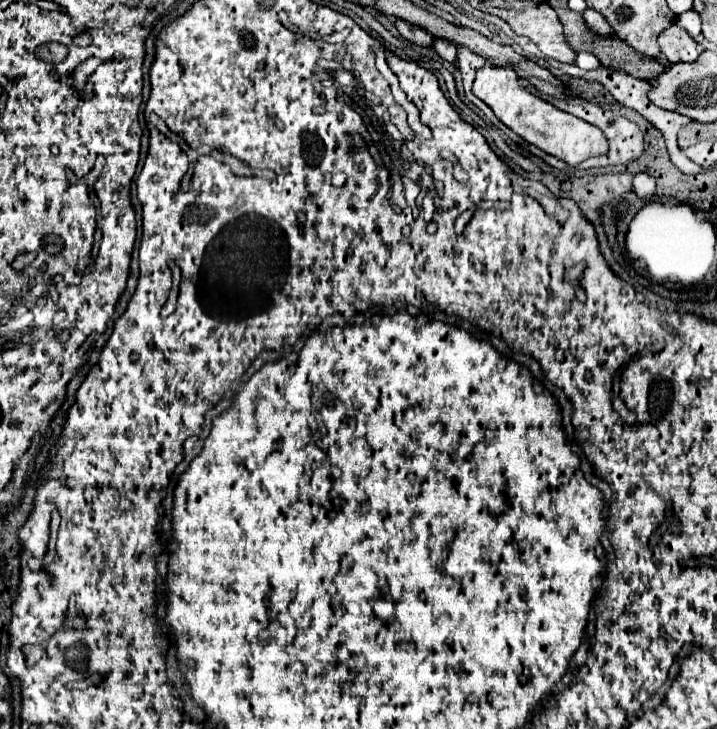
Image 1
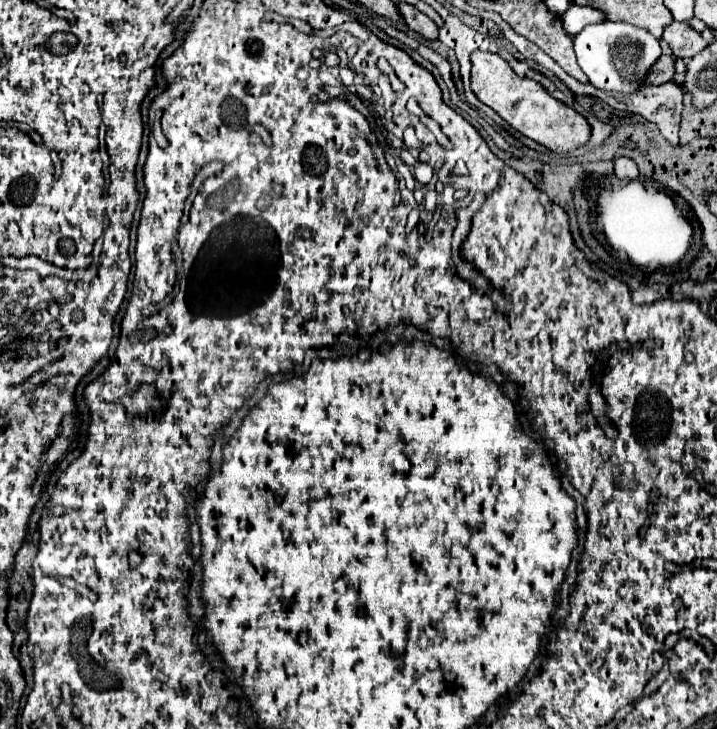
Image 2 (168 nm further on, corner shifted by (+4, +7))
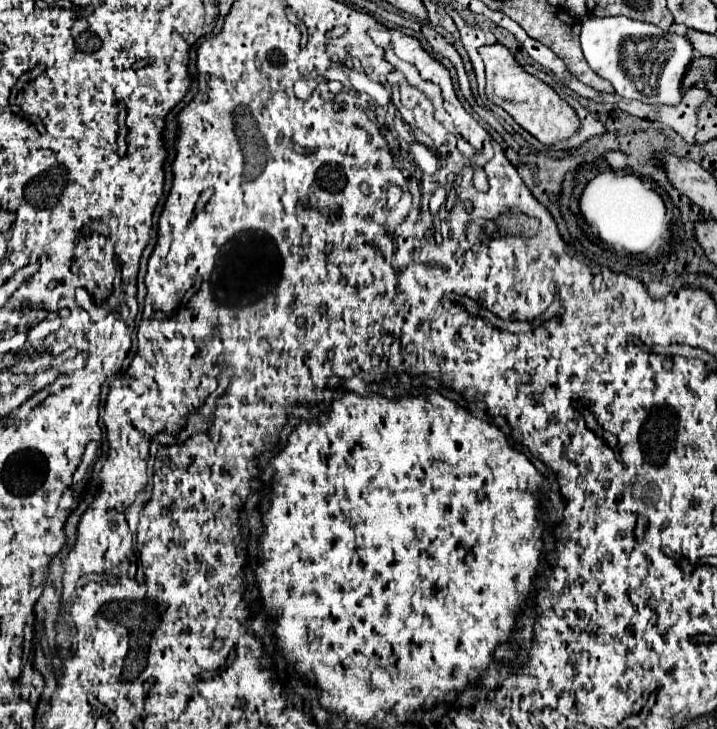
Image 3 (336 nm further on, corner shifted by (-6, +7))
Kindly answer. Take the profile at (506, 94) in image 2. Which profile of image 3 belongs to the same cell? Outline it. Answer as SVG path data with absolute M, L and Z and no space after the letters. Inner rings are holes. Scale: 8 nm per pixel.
M502 43L484 45L484 47L480 47L480 55L486 65L486 95L488 95L488 99L494 105L500 105L506 113L510 113L512 119L522 129L526 129L532 137L536 137L544 145L552 145L556 141L572 137L578 131L580 121L578 121L574 109L564 99L560 99L552 87L548 87L538 77L526 73L514 61L508 47L504 47Z

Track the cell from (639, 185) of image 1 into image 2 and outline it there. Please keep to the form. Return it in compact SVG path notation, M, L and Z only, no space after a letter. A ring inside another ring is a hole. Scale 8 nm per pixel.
M616 157L614 159L614 173L622 181L636 181L636 179L640 179L636 163L632 159L628 159L628 157Z

